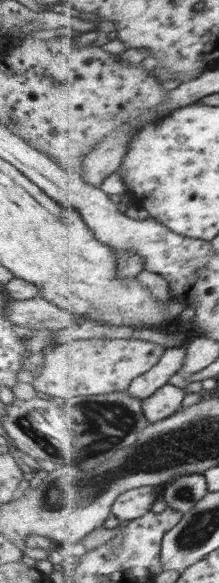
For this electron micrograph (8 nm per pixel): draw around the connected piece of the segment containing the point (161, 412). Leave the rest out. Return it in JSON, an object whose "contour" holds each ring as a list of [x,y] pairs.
{"contour":[[[178,381],[167,384],[151,398],[143,400],[143,409],[147,418],[156,423],[173,416],[183,406],[186,392]]]}

